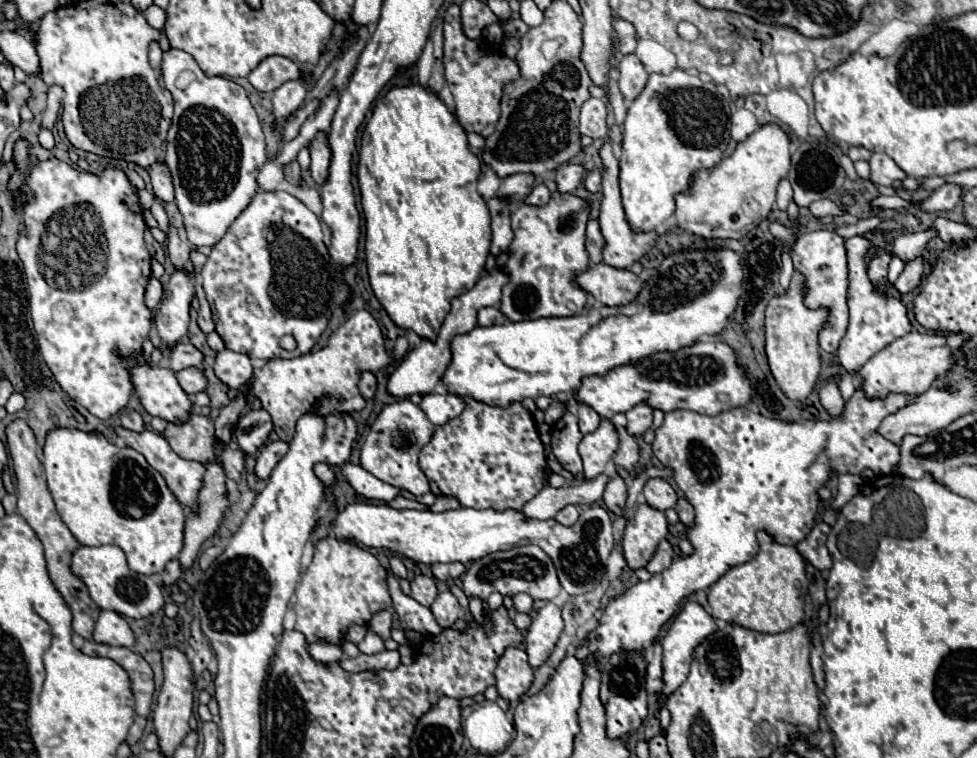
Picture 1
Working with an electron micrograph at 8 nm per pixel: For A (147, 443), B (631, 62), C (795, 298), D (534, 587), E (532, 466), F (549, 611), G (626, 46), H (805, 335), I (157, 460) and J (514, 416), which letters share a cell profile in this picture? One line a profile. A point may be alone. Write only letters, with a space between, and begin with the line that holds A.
A I
B
C H
D
E J
F
G

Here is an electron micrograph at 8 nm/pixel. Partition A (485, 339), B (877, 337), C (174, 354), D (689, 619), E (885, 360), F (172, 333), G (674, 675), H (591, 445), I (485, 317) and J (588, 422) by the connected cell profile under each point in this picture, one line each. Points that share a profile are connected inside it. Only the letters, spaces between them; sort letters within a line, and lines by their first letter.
A
B
C
D G
E
F
H
I
J

